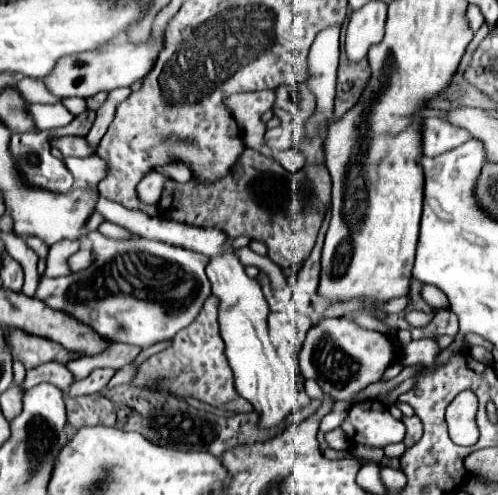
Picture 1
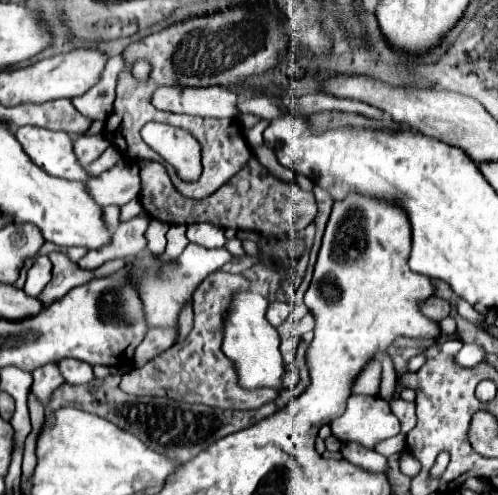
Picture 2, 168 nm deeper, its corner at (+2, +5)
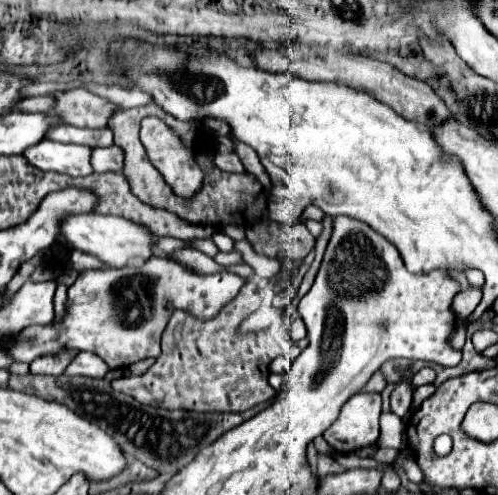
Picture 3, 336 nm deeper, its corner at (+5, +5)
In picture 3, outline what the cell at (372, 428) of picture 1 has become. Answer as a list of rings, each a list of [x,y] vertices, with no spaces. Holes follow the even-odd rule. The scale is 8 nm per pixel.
[[[359,392],[347,400],[339,418],[323,432],[323,438],[337,452],[355,452],[379,438],[381,394]]]

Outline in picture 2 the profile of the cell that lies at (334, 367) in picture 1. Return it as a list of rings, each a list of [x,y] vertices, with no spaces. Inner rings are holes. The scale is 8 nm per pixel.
[[[374,358],[374,362],[370,362],[370,366],[366,366],[366,370],[362,370],[362,374],[358,374],[358,378],[354,378],[354,390],[352,390],[352,394],[378,396],[380,372],[382,372],[380,360]]]

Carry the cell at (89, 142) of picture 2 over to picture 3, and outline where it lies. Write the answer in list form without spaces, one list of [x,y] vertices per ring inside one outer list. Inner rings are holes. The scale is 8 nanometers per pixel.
[[[119,146],[109,148],[95,148],[91,156],[91,164],[95,172],[121,172],[123,170],[123,150]]]

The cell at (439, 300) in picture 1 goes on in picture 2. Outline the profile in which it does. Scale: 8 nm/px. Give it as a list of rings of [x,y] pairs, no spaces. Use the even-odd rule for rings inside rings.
[[[458,300],[456,302],[456,308],[458,308],[458,312],[460,312],[460,316],[464,318],[464,320],[468,320],[468,322],[476,322],[476,324],[482,324],[482,316],[466,302],[466,300]]]

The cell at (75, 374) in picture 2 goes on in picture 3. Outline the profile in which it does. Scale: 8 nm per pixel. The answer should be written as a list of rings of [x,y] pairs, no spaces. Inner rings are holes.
[[[79,352],[65,370],[65,374],[69,376],[89,376],[89,378],[103,378],[107,372],[109,366],[99,356],[87,352]]]

